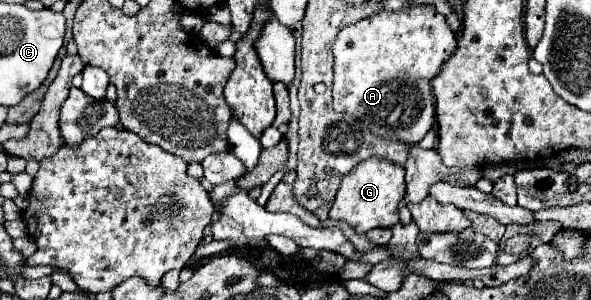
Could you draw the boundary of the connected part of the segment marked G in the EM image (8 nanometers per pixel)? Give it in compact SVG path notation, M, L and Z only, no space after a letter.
M370 157L344 177L330 209L330 219L348 223L356 233L366 233L376 227L394 227L398 223L398 203L404 193L404 167L386 159Z

